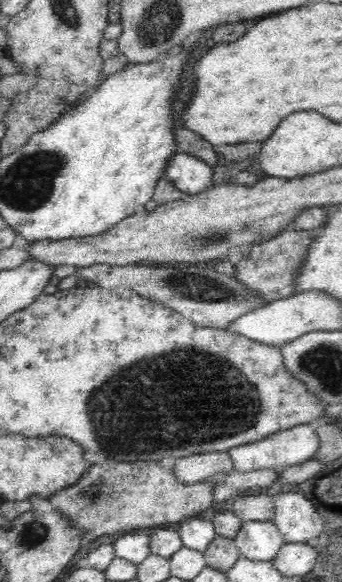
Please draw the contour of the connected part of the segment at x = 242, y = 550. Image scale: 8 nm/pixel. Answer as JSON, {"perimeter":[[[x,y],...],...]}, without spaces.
{"perimeter":[[[272,520],[243,522],[233,540],[241,556],[255,561],[272,561],[286,543]]]}

